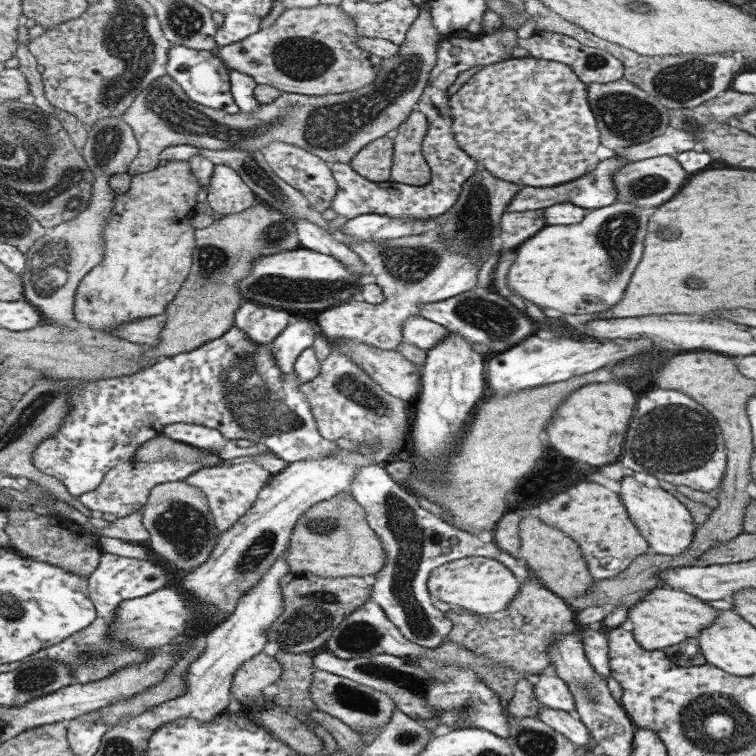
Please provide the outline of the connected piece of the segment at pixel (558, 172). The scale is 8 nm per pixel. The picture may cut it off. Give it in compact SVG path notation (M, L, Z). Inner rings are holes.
M534 57L507 58L505 61L483 67L475 73L456 93L448 98L448 108L452 112L452 131L458 148L467 152L478 164L492 176L506 182L531 187L553 187L559 184L575 182L580 176L586 176L599 164L596 150L601 145L600 132L597 128L594 112L590 109L587 98L587 84L582 82L566 64L551 60L540 60Z

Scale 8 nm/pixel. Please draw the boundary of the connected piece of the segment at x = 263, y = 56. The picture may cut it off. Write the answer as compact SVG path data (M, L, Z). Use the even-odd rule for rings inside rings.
M319 4L310 8L288 8L272 26L259 29L242 41L220 47L216 56L223 60L228 70L239 70L252 76L257 84L273 86L282 93L306 96L342 94L372 84L382 68L383 59L357 45L359 37L353 16L339 5Z

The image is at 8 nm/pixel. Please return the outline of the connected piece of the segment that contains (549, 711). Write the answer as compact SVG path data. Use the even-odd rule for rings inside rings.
M543 705L539 708L538 719L550 726L555 732L563 734L572 741L576 746L588 746L590 742L590 732L588 728L582 724L574 712L555 709Z

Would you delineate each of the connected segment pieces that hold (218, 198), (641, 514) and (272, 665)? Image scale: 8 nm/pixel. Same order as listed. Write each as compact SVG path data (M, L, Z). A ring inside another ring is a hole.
M227 165L215 166L205 197L220 216L244 212L257 199L251 188Z
M624 476L621 480L620 493L630 520L638 532L648 541L651 551L658 554L676 556L684 552L695 535L694 521L690 511L678 497L661 487L648 487L638 482L633 476Z
M264 653L246 660L234 673L231 684L233 697L238 698L243 707L266 708L271 701L264 700L262 690L275 684L280 673L280 663Z

